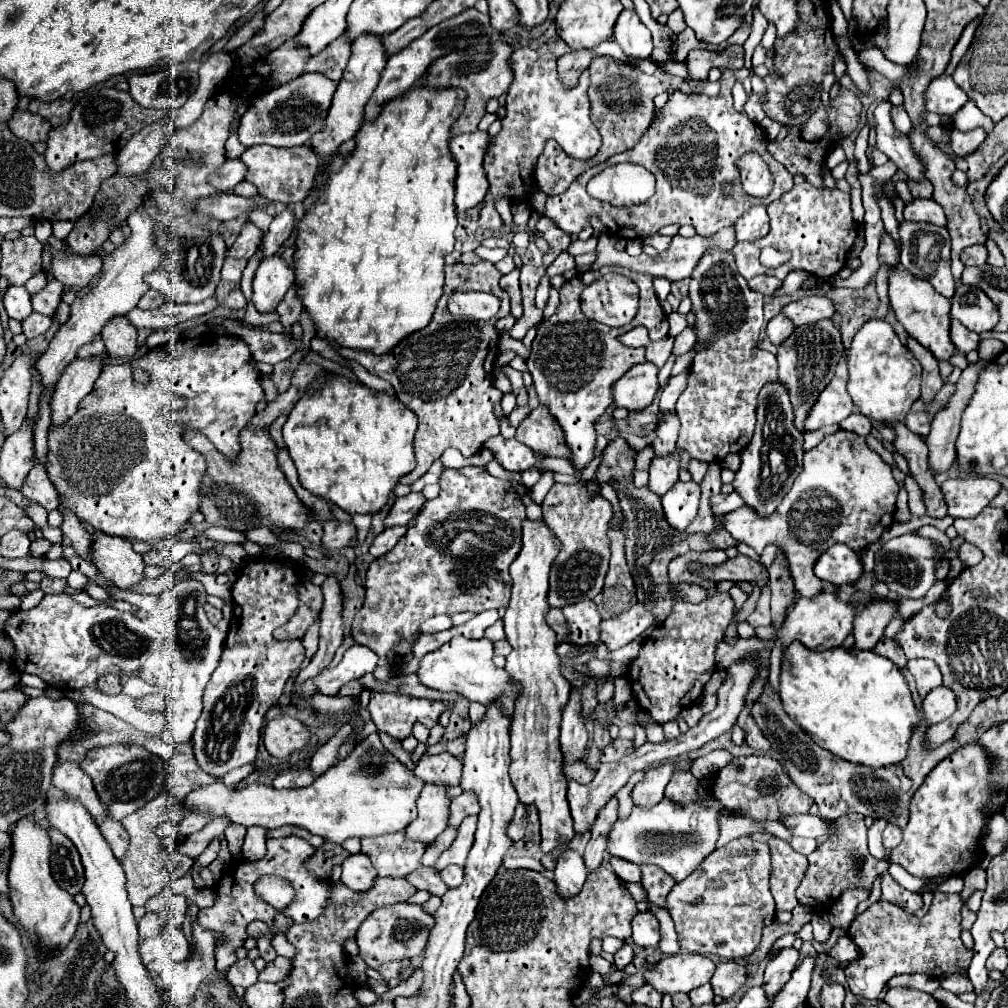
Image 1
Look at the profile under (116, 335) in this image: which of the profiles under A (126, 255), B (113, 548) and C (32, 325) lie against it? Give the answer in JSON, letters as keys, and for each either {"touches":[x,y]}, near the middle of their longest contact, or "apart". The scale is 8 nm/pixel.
{"A":{"touches":[110,319]},"B":"apart","C":"apart"}

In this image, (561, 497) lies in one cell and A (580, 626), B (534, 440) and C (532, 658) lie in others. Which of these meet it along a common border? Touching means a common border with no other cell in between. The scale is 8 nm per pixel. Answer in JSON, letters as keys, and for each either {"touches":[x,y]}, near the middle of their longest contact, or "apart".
{"A":{"touches":[577,602]},"B":"apart","C":{"touches":[552,561]}}

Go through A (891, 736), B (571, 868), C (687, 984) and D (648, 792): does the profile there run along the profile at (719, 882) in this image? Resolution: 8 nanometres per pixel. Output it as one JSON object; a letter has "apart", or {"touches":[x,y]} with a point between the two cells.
{"A":"apart","B":"apart","C":{"touches":[694,953]},"D":"apart"}

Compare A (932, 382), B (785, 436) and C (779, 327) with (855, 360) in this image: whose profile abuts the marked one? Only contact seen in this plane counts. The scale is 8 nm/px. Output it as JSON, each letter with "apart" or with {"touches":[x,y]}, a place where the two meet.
{"A":{"touches":[920,364]},"B":"apart","C":"apart"}

